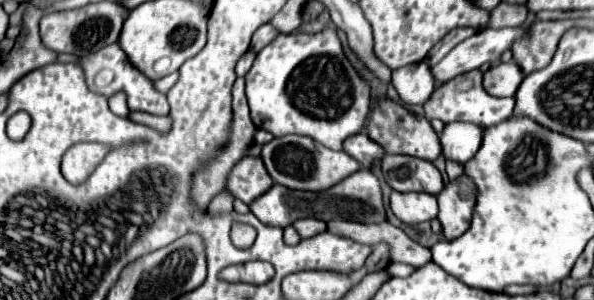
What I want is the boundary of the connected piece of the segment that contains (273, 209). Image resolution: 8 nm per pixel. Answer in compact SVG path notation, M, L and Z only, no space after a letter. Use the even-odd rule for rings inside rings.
M359 170L325 192L299 192L299 190L289 190L285 186L273 184L249 208L263 224L281 226L281 228L285 228L285 226L293 224L297 218L305 218L305 216L313 216L323 222L343 218L343 220L361 220L365 224L379 224L379 222L387 220L381 182L371 170Z

